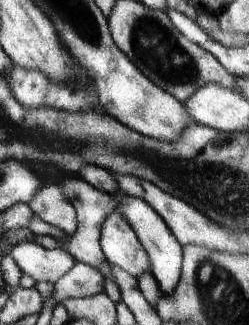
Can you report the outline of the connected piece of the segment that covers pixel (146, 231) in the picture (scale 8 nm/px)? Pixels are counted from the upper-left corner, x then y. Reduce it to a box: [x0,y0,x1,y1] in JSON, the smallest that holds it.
[114,191,183,296]

